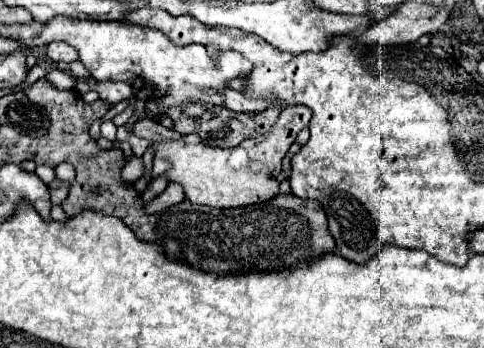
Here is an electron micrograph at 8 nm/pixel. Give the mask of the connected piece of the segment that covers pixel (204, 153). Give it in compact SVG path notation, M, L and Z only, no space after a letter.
M289 105L281 109L277 123L269 131L259 137L247 139L233 149L207 147L197 135L181 135L179 139L151 143L151 149L153 157L163 159L171 165L171 169L163 173L167 183L179 183L191 203L217 209L253 205L257 201L267 201L279 193L279 181L275 179L275 173L281 171L281 159L293 145L297 133L309 125L309 119L309 107Z

